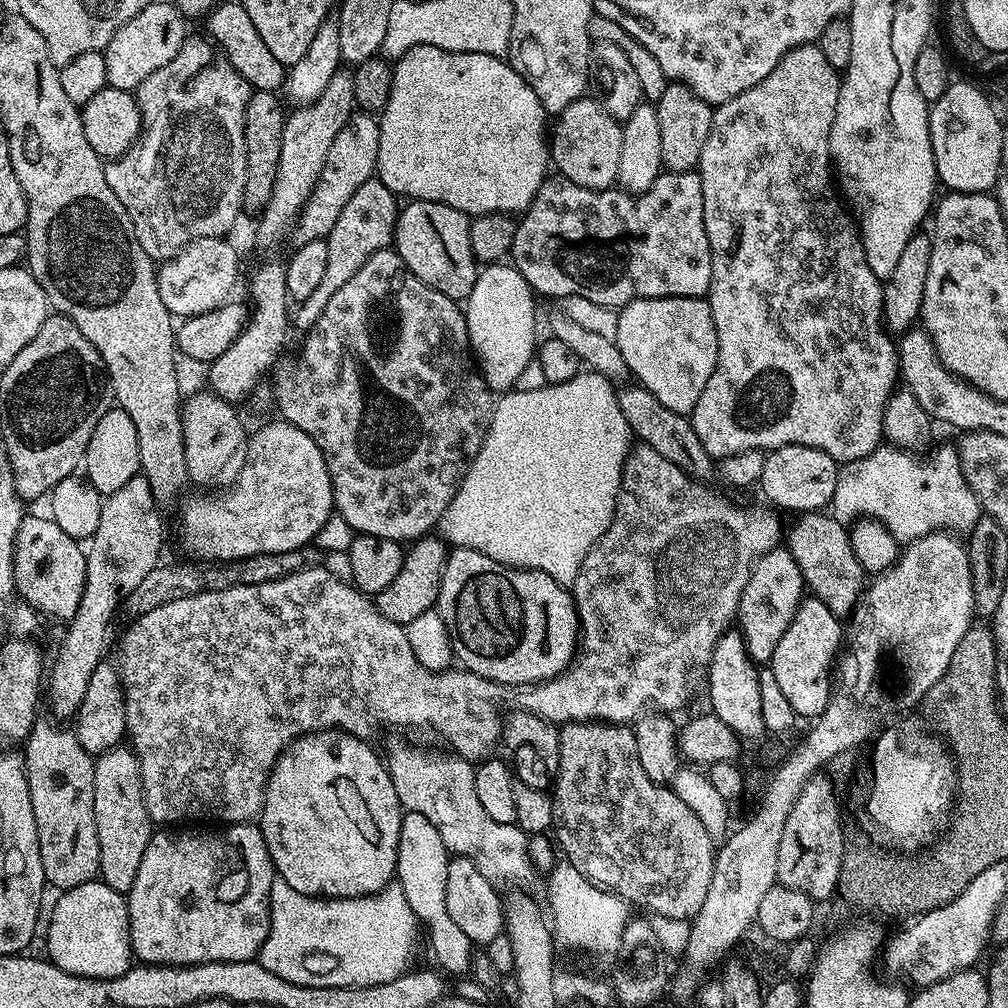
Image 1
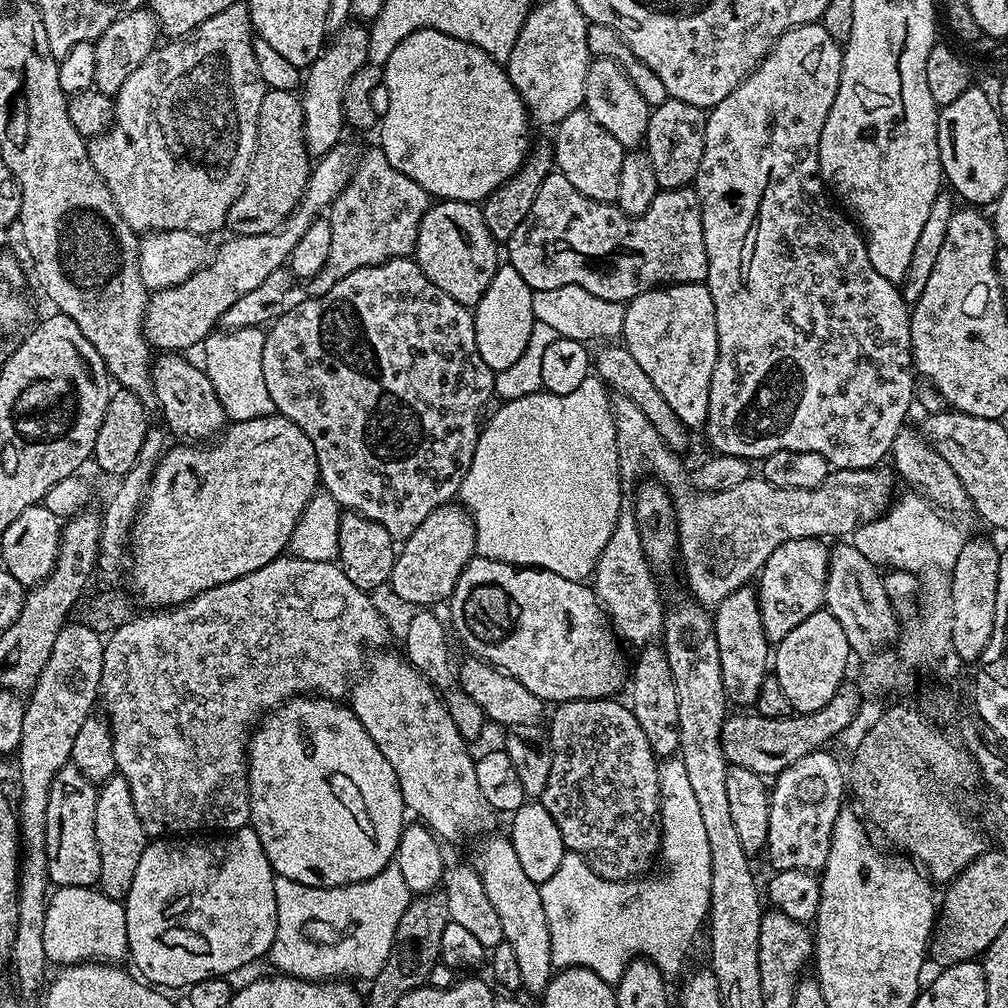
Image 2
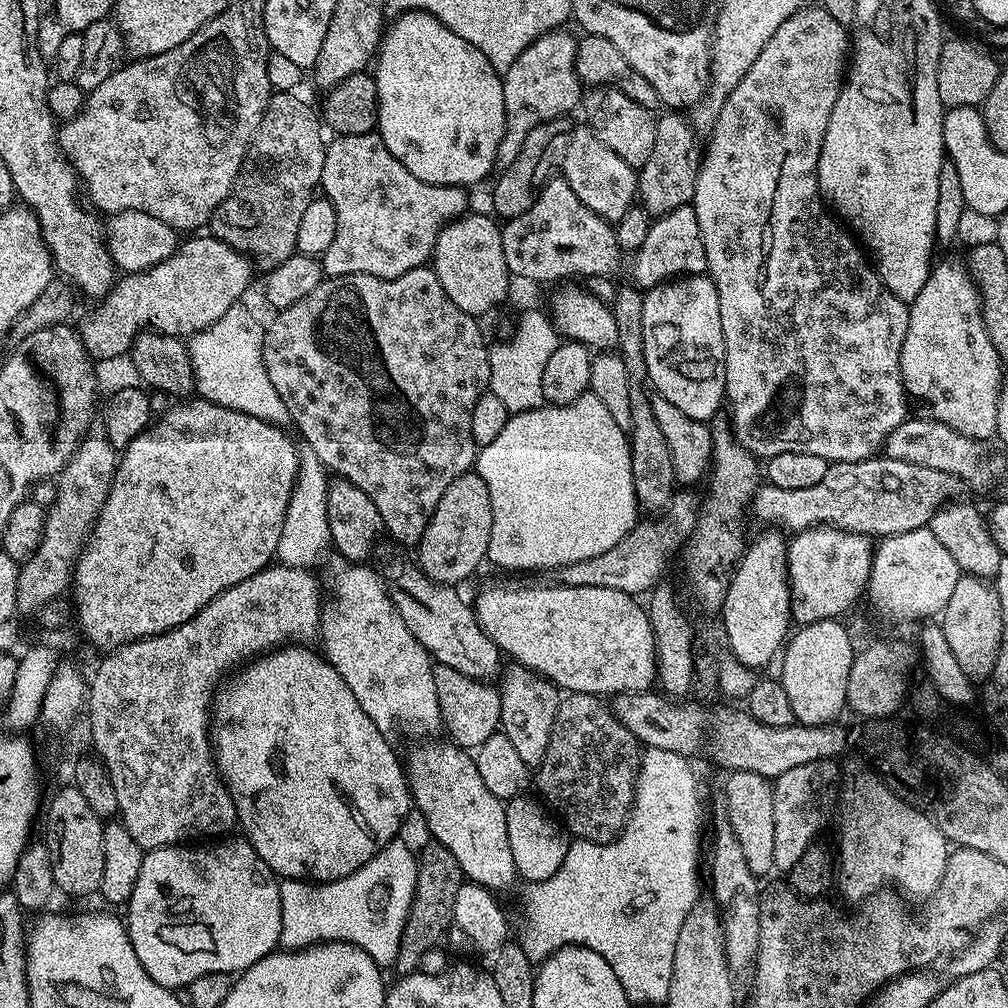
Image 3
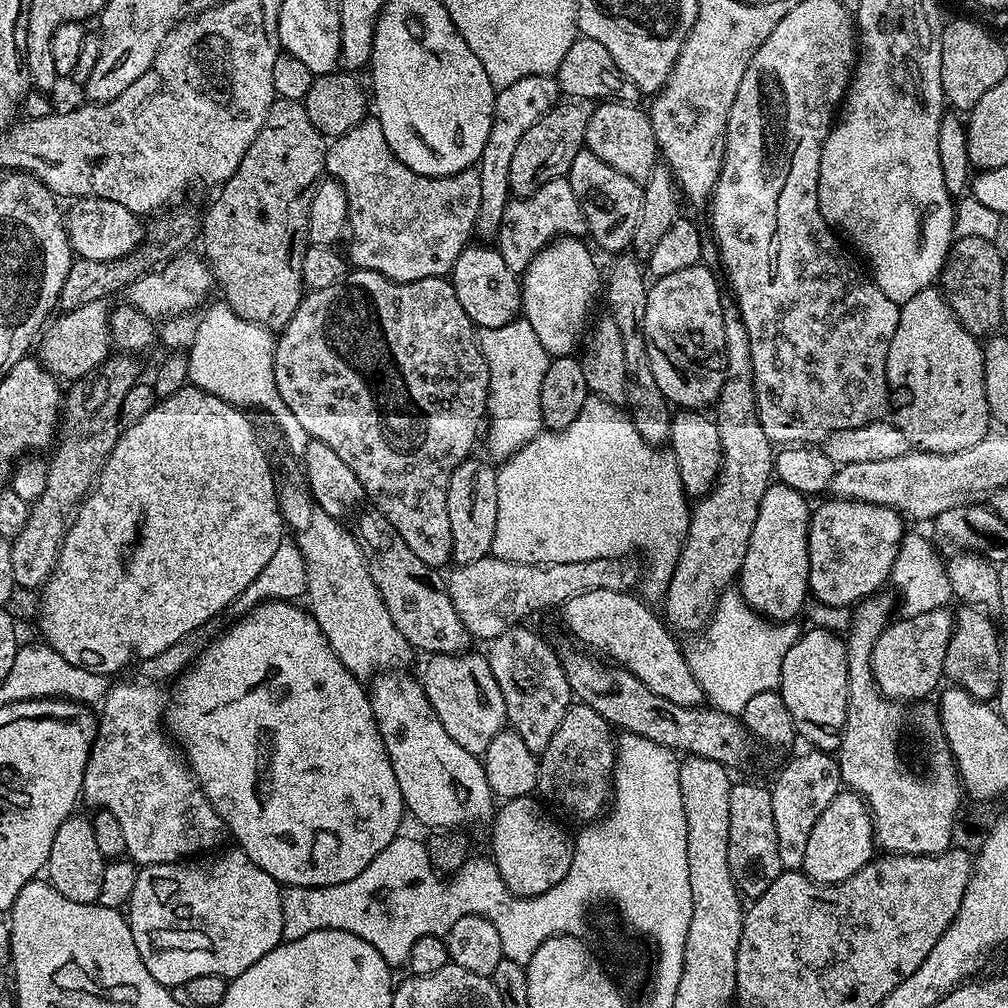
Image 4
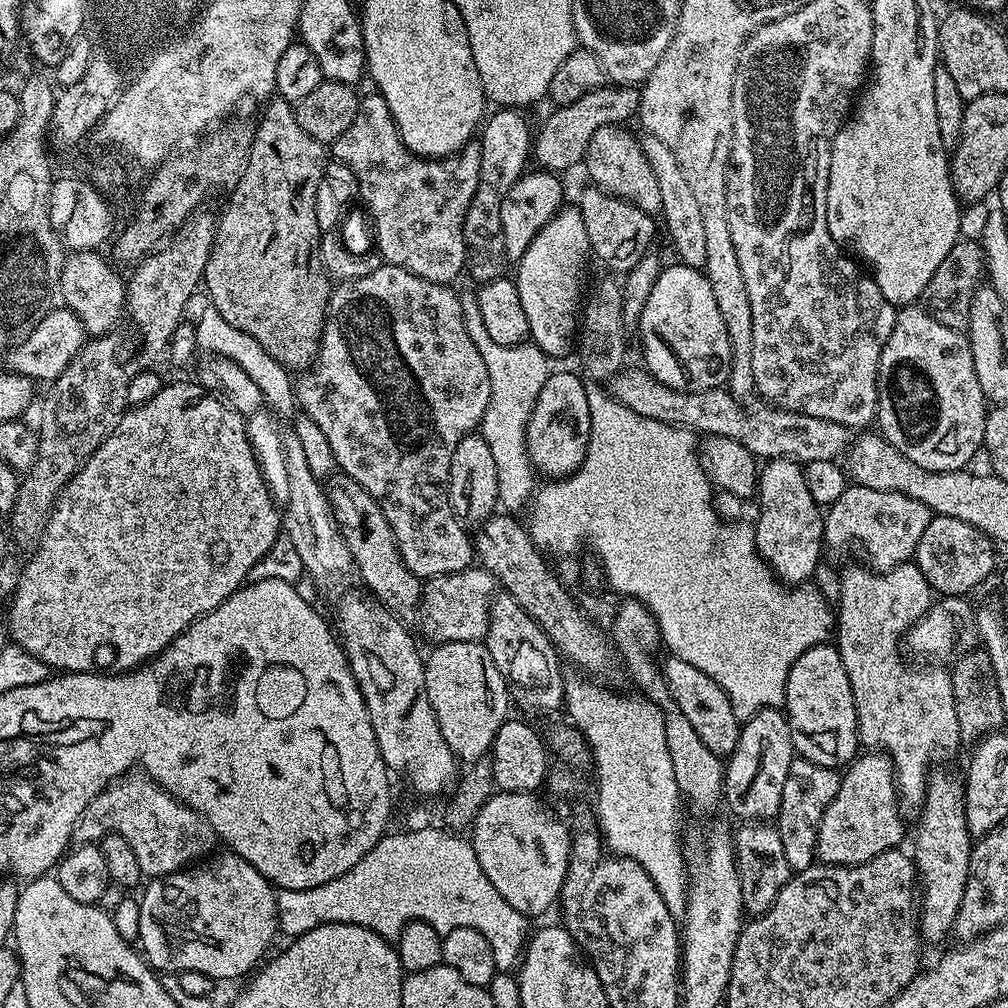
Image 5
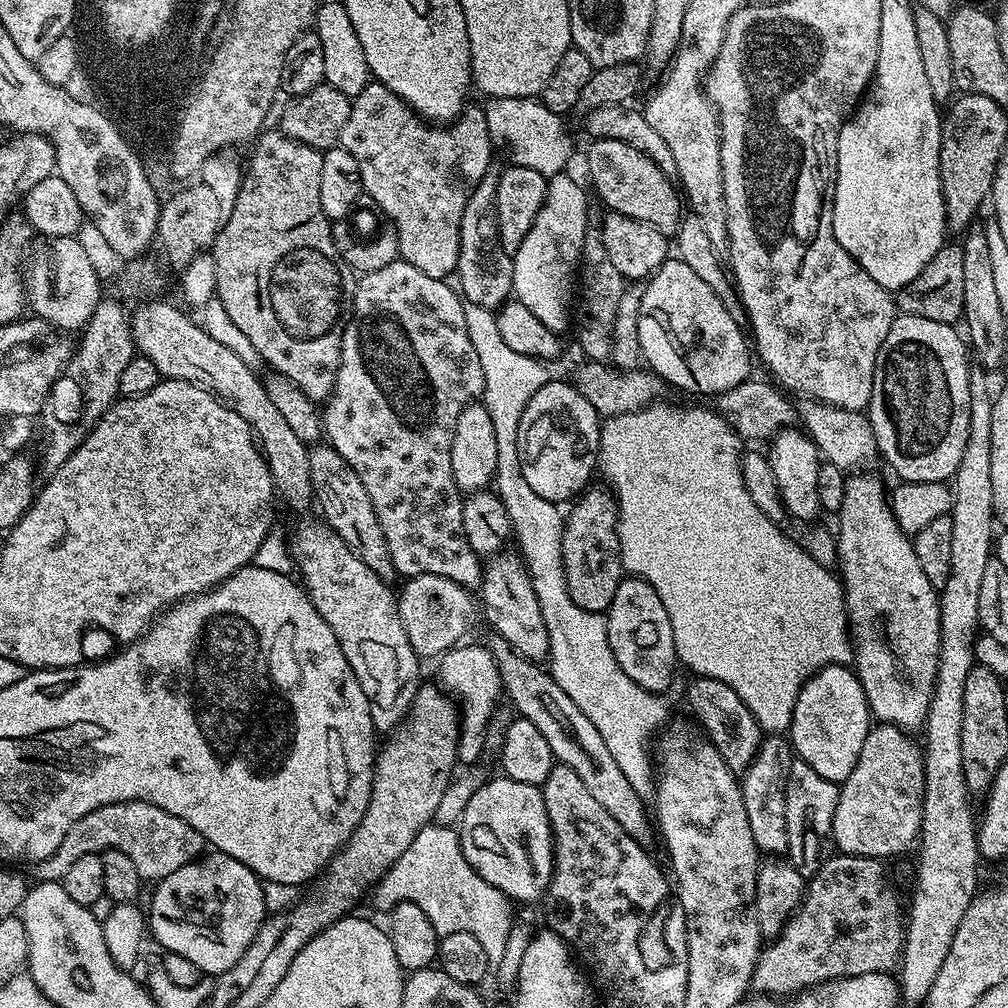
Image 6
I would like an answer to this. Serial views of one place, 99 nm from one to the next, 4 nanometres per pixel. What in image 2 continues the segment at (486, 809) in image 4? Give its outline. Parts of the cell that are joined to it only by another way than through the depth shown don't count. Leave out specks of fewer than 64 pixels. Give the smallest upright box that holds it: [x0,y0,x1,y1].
[470,835,554,994]

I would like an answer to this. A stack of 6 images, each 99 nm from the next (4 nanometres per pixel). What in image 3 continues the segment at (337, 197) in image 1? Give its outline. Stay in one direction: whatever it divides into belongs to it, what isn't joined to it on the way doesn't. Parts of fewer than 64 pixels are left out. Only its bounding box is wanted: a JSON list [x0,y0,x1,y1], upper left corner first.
[78,234,254,362]

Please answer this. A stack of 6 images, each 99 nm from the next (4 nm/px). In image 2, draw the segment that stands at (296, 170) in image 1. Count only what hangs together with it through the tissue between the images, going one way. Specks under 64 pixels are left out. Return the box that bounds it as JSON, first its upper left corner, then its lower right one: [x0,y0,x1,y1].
[299,22,368,158]

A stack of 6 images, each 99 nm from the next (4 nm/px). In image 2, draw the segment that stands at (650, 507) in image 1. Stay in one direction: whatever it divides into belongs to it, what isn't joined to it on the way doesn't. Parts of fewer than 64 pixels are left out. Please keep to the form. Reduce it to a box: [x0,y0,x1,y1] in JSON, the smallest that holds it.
[594,395,898,645]

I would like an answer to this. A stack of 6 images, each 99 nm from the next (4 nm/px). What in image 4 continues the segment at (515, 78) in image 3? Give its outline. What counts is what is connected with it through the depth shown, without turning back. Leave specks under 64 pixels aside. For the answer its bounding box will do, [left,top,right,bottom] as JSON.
[475,76,561,241]

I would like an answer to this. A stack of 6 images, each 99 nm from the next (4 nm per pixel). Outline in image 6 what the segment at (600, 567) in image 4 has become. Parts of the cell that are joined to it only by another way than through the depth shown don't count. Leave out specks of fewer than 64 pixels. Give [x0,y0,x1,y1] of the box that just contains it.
[396,574,473,658]

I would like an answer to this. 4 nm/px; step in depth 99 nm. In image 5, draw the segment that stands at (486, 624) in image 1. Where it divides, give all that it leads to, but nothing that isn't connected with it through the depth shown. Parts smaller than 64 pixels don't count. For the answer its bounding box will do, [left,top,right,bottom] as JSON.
[662,655,742,756]

